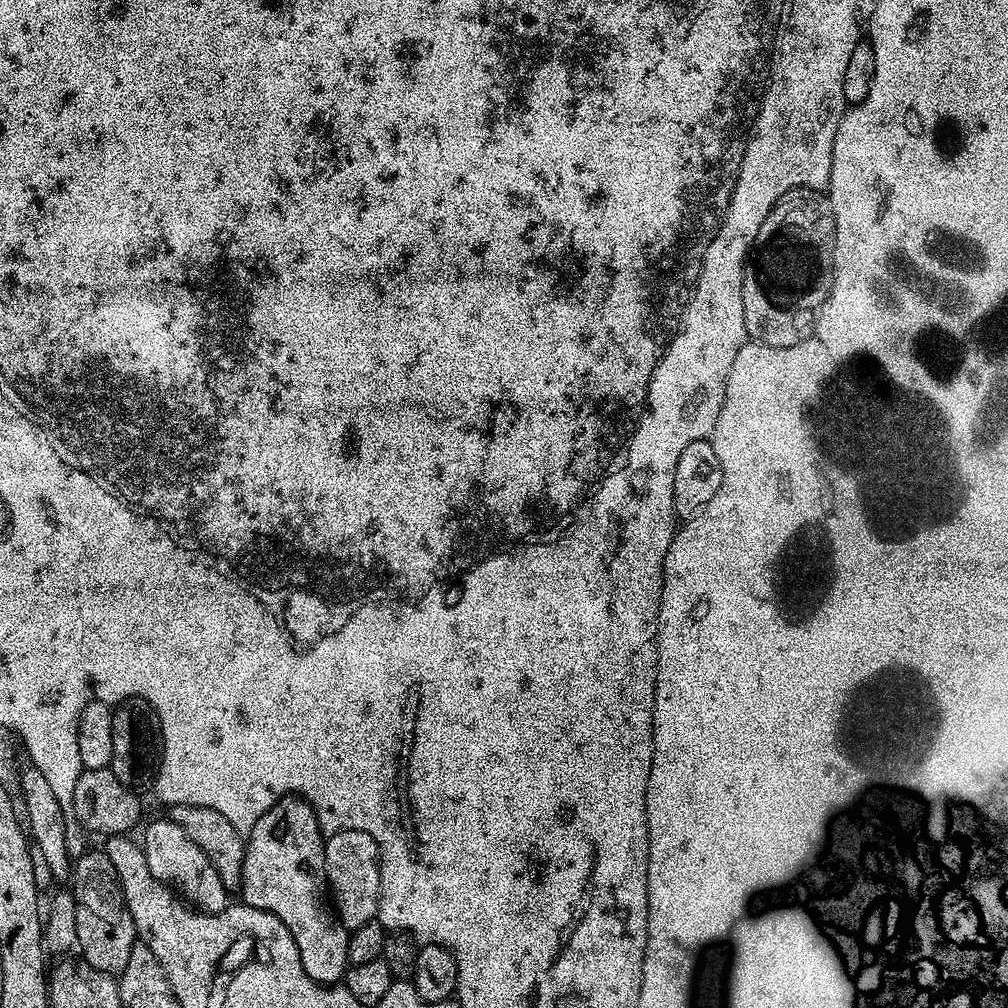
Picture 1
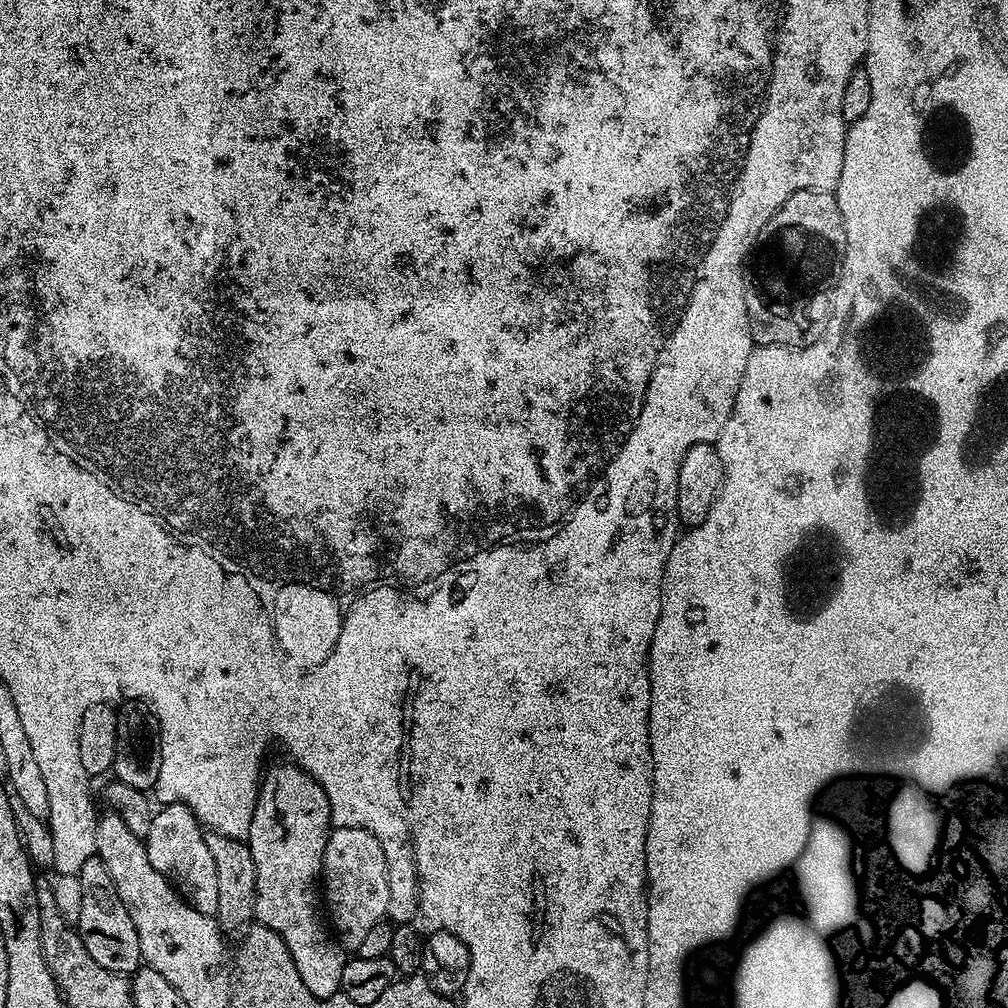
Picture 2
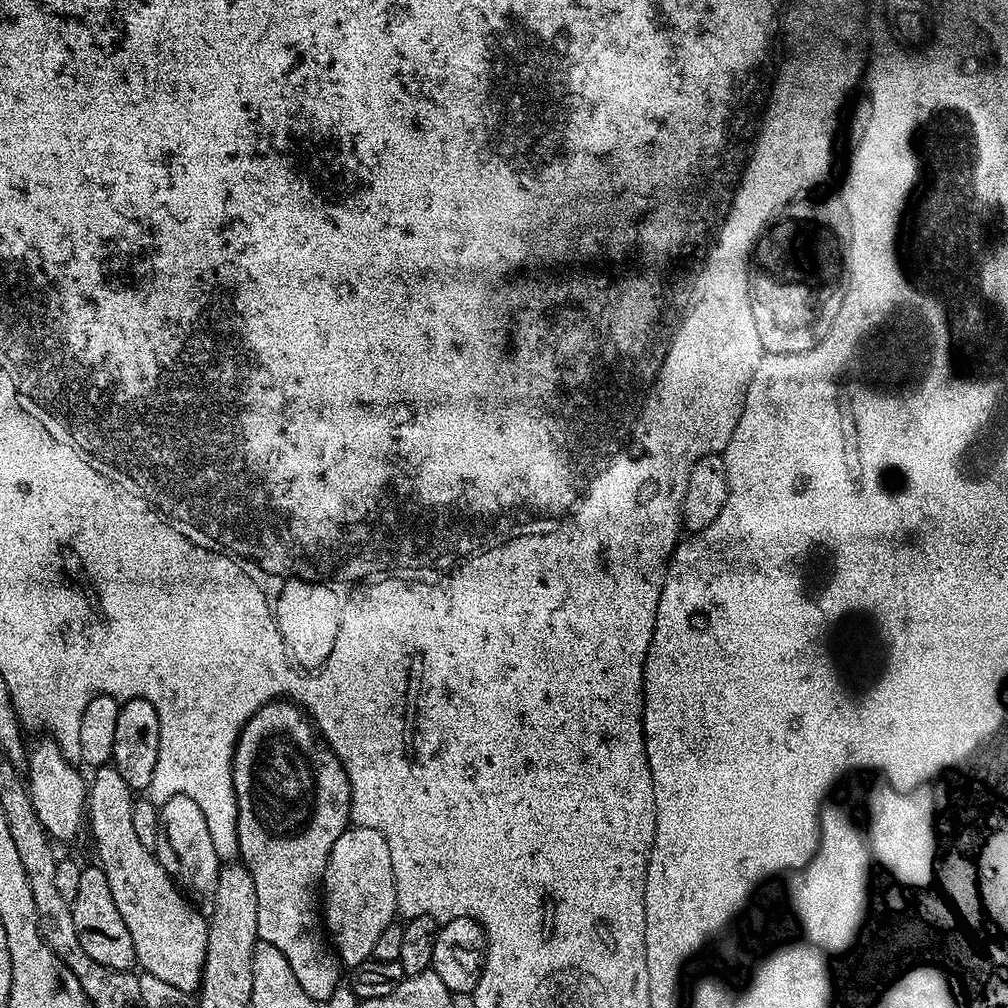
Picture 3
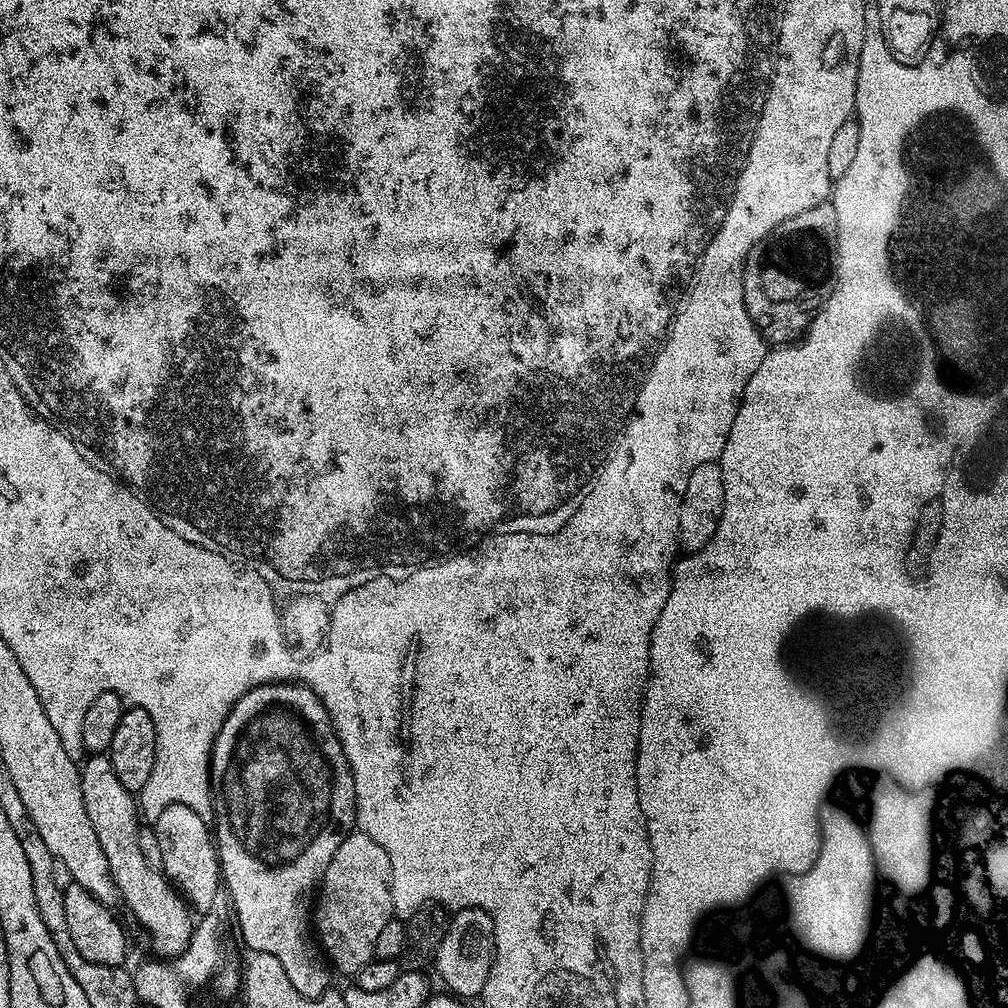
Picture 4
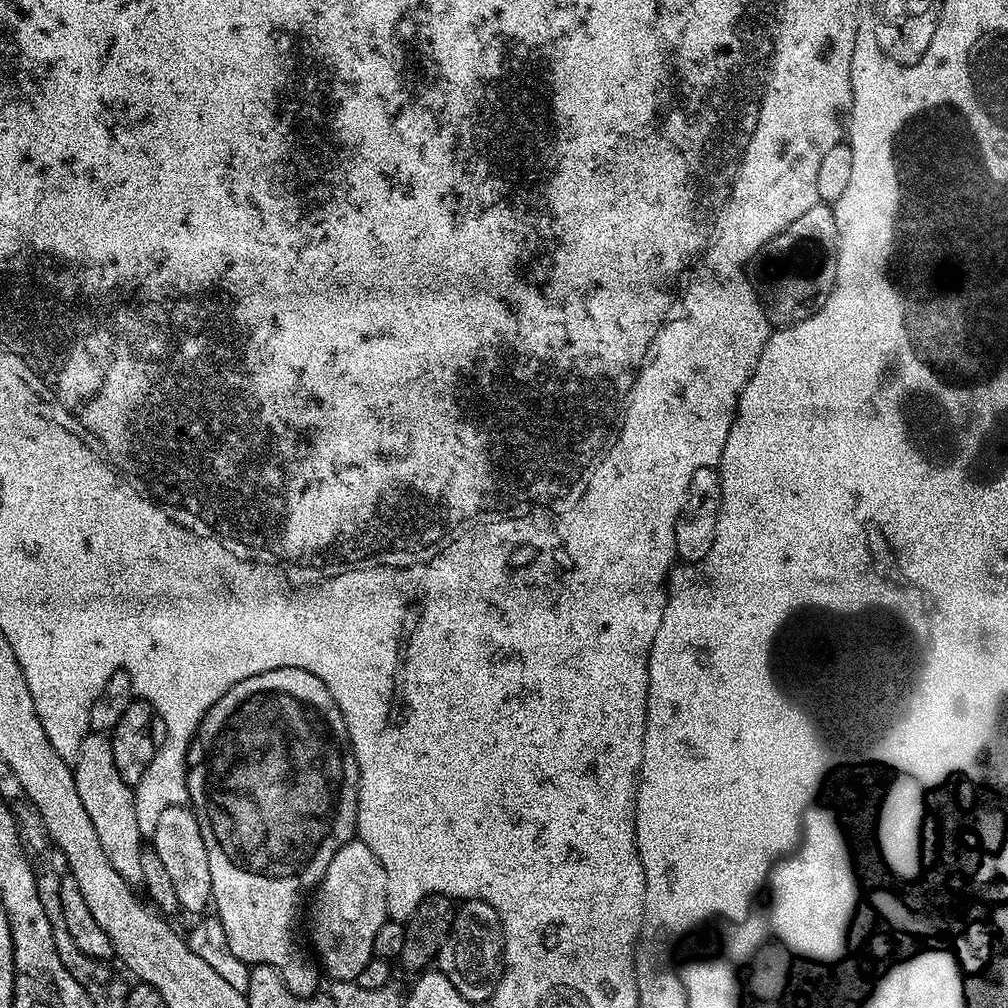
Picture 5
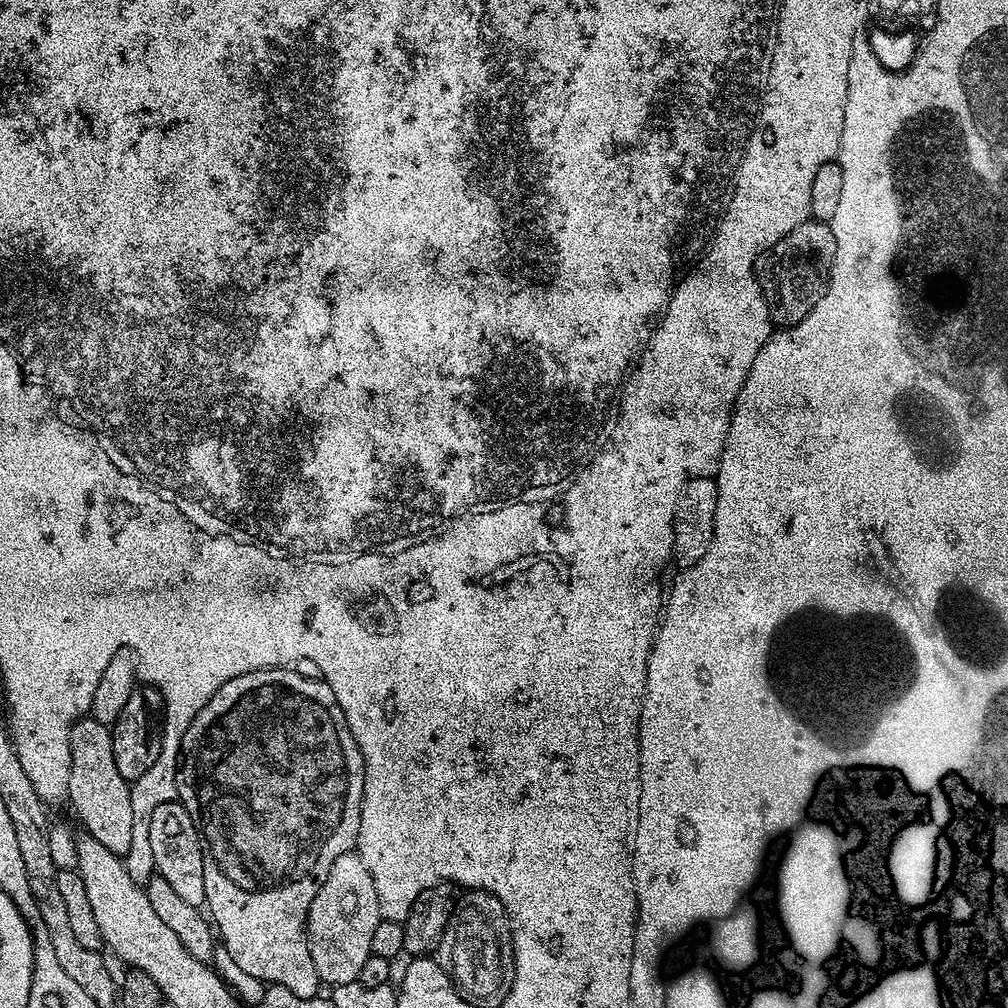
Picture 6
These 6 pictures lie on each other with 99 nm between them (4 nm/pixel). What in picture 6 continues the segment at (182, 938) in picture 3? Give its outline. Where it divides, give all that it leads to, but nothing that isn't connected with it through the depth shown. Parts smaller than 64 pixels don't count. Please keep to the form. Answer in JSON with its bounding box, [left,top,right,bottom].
[67,718,136,857]

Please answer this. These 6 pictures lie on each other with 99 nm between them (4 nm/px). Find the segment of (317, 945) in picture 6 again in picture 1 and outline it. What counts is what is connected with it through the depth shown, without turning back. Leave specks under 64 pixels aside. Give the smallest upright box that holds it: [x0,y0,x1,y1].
[324,826,380,930]

